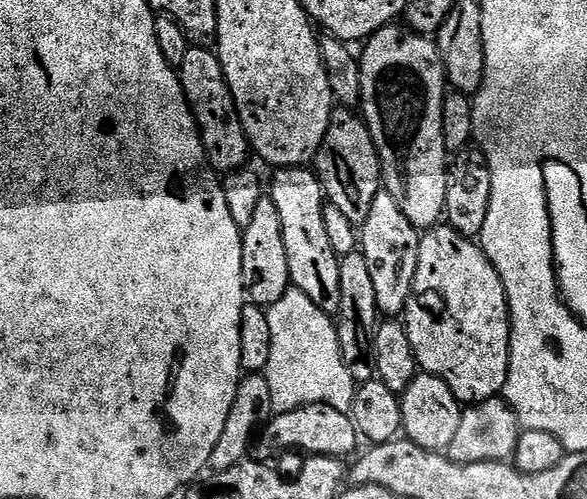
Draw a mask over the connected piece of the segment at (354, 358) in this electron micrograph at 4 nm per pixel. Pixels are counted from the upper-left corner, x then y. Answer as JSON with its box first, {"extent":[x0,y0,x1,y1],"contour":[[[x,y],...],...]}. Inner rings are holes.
{"extent":[337,251,381,385],"contour":[[[362,251],[342,257],[341,270],[341,306],[337,313],[339,345],[343,351],[343,361],[356,385],[364,384],[377,376],[377,358],[375,357],[375,330],[381,323],[381,313],[377,306],[377,293],[373,291],[373,278],[369,275]]]}

